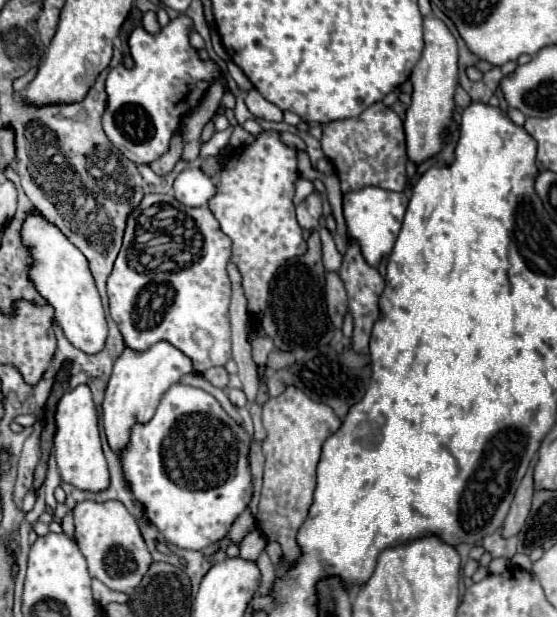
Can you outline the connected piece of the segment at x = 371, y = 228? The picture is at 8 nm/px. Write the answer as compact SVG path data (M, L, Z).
M363 187L359 191L343 195L343 213L349 227L349 235L361 245L363 257L367 259L369 265L377 267L381 257L391 253L407 211L407 201L409 201L407 193L393 193L379 187Z

